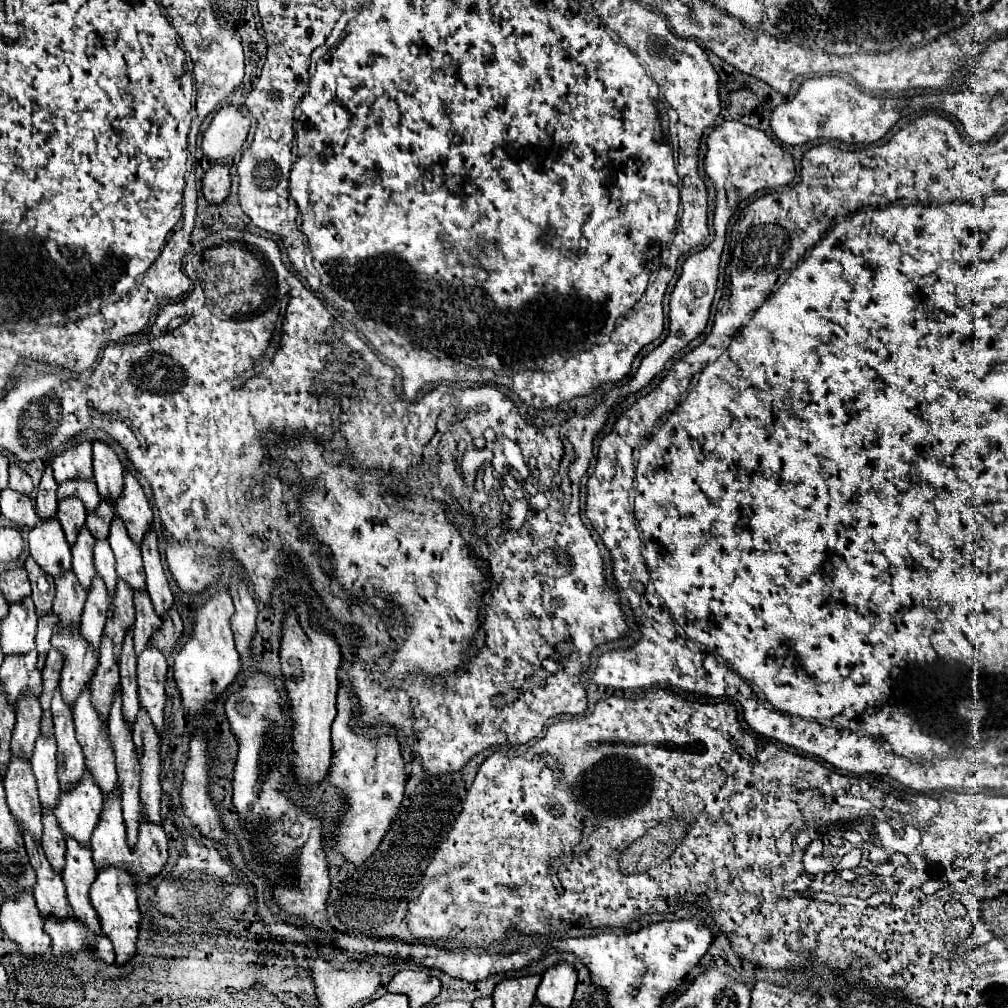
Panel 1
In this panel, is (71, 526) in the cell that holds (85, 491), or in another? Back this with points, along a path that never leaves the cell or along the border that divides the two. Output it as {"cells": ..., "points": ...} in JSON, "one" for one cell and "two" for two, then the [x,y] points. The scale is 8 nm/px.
{"cells":"two","points":[[58,500],[64,500],[65,498],[70,497],[78,498],[81,502],[83,502],[83,506],[85,507],[85,510],[87,510],[88,513]]}

